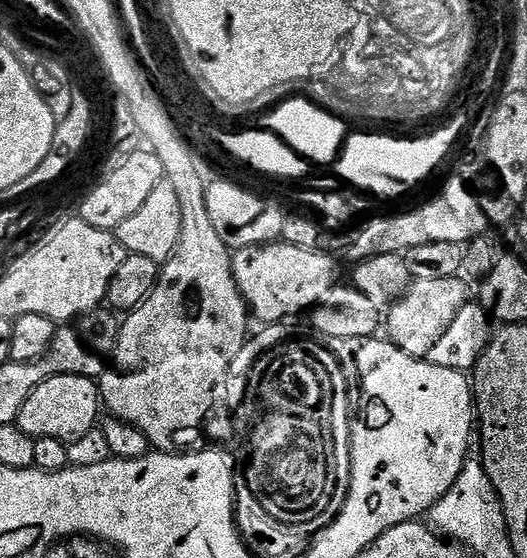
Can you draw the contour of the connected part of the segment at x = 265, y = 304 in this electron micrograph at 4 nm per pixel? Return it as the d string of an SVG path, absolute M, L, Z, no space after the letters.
M282 239L269 245L236 249L231 259L232 273L250 316L264 326L295 319L291 317L298 313L306 314L323 301L340 280L339 265L334 260L337 261L322 248L306 249L288 245Z

